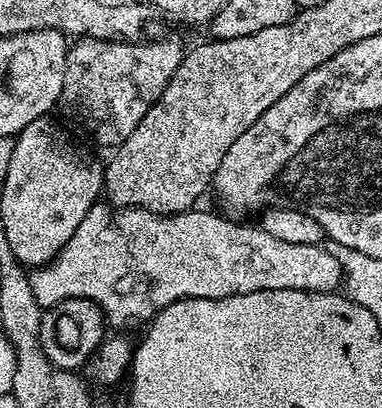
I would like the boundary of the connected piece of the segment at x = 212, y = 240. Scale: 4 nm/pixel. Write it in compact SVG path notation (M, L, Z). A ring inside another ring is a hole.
M97 203L91 207L87 217L77 227L75 234L54 257L53 261L41 267L35 268L29 274L32 295L36 295L39 306L49 307L58 301L67 301L73 297L83 297L89 301L95 301L102 308L102 315L106 319L107 326L130 325L133 321L149 322L155 313L166 309L172 303L188 297L207 297L208 299L220 299L232 295L248 295L252 291L272 291L273 289L303 289L309 293L332 293L342 285L342 268L340 263L331 255L329 248L322 245L309 245L308 243L283 243L280 239L268 235L261 227L254 229L250 225L237 225L237 220L229 216L217 217L214 213L201 213L201 208L189 209L186 213L172 213L163 215L153 213L147 209L131 209L129 207L115 207L109 203Z

